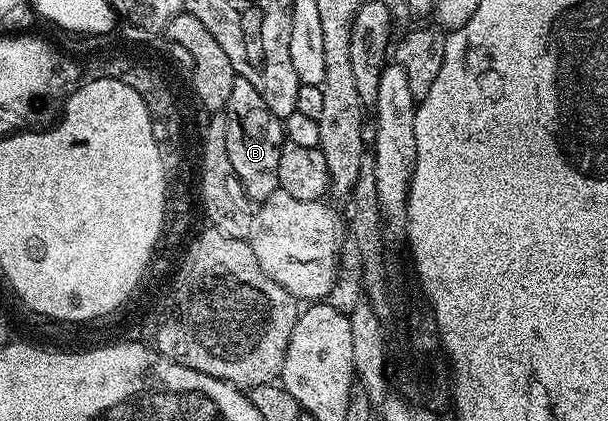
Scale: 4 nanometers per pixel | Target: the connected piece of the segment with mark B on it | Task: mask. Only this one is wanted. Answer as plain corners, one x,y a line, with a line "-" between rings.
234,77
231,84
231,96
227,96
225,116
227,156
231,156
231,168
235,168
235,176
239,176
251,201
254,204
265,202
279,189
279,152
281,145
287,141
282,119
276,118
272,109
267,108
267,104
263,104
263,96
259,96
259,92
255,92
255,87
249,81
239,77

